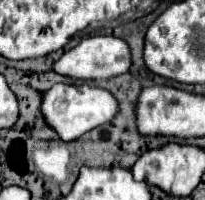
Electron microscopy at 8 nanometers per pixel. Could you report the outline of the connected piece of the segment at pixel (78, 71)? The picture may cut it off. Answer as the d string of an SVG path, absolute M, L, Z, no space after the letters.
M91 36L67 50L53 70L77 80L107 80L129 72L131 50L123 38Z

